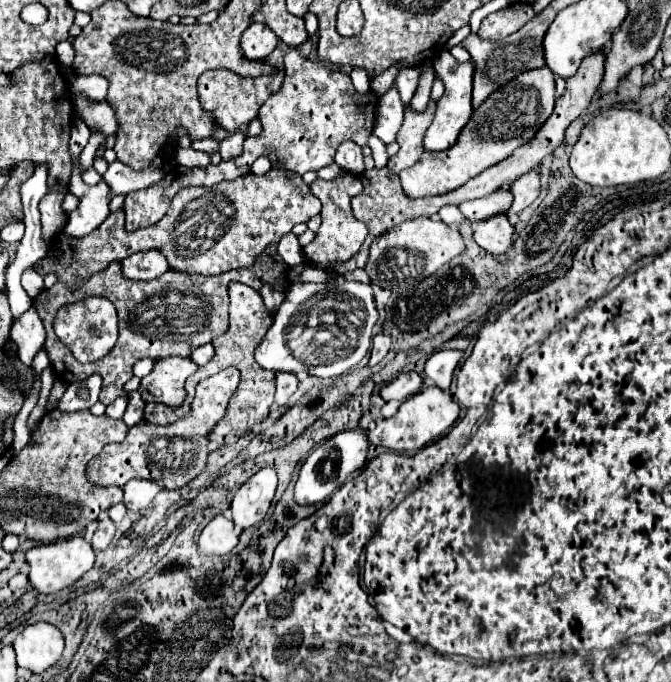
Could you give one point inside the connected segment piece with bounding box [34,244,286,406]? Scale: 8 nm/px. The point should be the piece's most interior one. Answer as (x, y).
(156, 319)

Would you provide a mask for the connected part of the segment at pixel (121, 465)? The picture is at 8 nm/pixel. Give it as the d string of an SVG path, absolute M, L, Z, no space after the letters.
M226 368L196 386L196 398L192 412L170 426L154 426L146 420L130 428L128 436L120 444L106 444L88 466L88 478L98 486L124 486L132 478L156 478L164 488L174 490L188 484L206 468L206 456L210 452L208 432L218 420L222 420L228 400L238 388L238 370Z

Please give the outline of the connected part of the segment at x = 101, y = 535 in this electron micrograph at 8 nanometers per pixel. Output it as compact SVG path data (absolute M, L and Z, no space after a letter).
M102 518L98 522L98 528L96 528L94 536L92 536L92 548L94 550L104 550L110 544L114 532L116 532L116 524L110 518Z

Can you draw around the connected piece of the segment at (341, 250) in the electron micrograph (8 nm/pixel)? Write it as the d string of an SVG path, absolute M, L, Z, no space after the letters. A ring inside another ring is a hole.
M344 174L344 176L340 176L340 178L332 180L332 182L316 180L314 184L310 184L310 190L322 202L322 212L320 212L322 226L316 232L316 238L304 248L306 258L310 262L314 262L314 264L320 264L320 266L330 264L330 262L346 262L346 260L350 260L360 250L364 238L368 236L366 224L356 220L354 214L352 214L352 208L350 208L352 196L362 192L360 178L354 176L354 174Z

